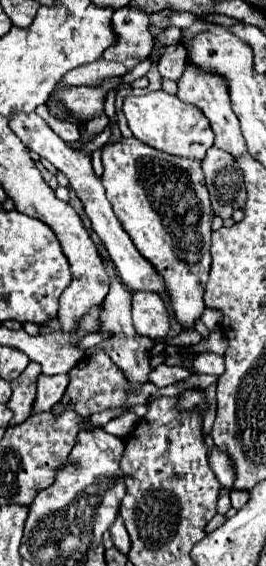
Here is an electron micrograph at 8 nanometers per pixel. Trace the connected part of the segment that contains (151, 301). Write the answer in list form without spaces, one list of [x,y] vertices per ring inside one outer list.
[[[139,291],[133,295],[133,325],[139,335],[149,339],[163,339],[169,333],[171,313],[157,293]]]

